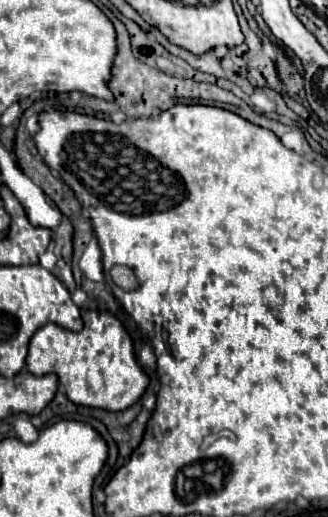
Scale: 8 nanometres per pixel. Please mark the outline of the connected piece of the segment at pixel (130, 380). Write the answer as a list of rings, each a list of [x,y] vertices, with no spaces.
[[[86,310],[82,320],[83,329],[78,333],[54,323],[38,329],[30,341],[26,367],[34,375],[56,373],[72,403],[100,407],[106,411],[124,411],[142,397],[150,383],[136,359],[132,337],[108,311]]]

